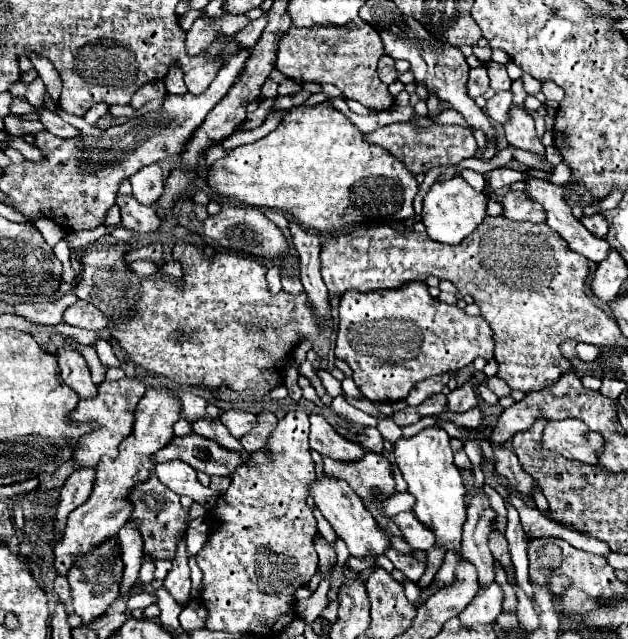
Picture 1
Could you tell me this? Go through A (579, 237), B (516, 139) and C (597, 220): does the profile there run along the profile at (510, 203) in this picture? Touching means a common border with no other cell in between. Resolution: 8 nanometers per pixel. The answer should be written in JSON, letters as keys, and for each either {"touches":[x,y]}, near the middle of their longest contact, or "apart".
{"A":{"touches":[538,203]},"B":"apart","C":"apart"}

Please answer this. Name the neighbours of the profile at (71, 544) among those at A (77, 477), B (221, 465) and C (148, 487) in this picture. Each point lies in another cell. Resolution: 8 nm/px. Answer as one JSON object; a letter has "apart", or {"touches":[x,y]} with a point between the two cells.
{"A":{"touches":[76,507]},"B":{"touches":[160,449]},"C":{"touches":[130,492]}}

